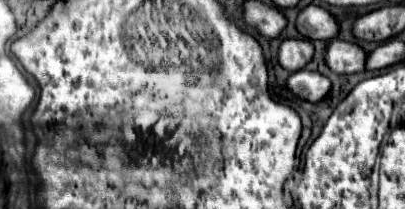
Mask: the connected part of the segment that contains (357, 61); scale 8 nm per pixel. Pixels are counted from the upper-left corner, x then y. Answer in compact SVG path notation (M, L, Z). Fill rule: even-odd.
M333 39L331 43L327 43L323 59L325 59L325 65L339 75L363 71L363 65L365 65L363 49L355 43L347 43L339 39Z

